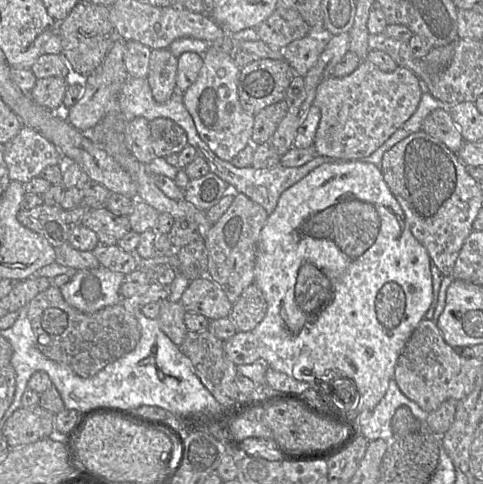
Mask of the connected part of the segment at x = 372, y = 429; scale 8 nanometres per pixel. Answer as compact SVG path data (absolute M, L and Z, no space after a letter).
M391 379L380 402L373 409L364 410L356 418L356 436L360 434L368 441L391 440L394 437L391 419L400 406L407 406L416 419L426 424L428 413L417 403L408 399L401 392L396 381Z

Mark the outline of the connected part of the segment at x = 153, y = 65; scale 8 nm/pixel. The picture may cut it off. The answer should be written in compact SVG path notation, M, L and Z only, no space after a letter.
M169 49L151 50L147 78L158 103L168 101L176 88L177 59Z

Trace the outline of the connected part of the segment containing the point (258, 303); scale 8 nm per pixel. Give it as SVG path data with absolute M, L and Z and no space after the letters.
M252 283L233 304L228 316L237 331L251 332L266 314L267 303L259 287Z

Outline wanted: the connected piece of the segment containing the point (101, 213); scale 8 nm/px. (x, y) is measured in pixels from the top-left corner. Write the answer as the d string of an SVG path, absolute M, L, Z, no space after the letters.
M90 208L81 224L95 232L102 245L117 245L121 238L132 231L127 216L114 215L105 208Z

